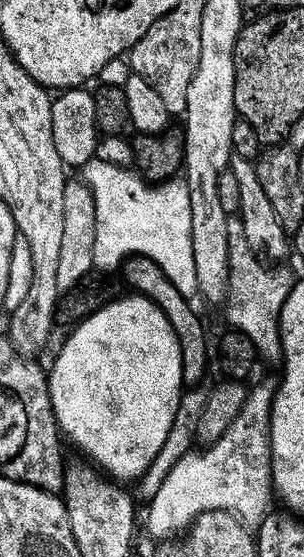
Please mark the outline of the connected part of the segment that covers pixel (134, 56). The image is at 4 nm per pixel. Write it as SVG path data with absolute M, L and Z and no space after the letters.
M167 16L152 23L148 32L144 32L144 36L140 36L140 40L136 40L136 44L130 47L128 63L133 73L143 77L163 97L170 116L182 116L186 113L188 84L192 84L195 63L192 61L190 46L182 35L181 24L172 19Z

